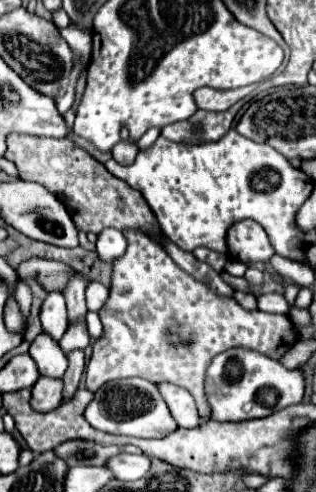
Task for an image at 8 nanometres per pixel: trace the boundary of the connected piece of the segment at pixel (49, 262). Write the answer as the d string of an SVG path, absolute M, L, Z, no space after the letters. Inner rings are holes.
M27 259L19 263L19 279L33 277L39 285L43 285L47 291L63 291L65 289L65 279L73 273L69 265L63 261L53 261L53 259Z

